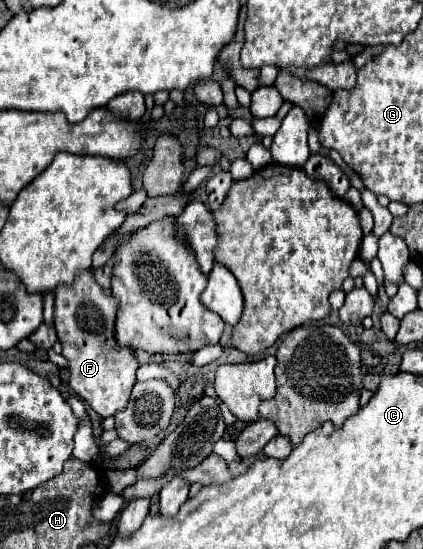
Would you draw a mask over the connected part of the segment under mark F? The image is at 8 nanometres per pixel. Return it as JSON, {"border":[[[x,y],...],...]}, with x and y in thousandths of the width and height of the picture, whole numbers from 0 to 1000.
{"border":[[[206,490],[168,519],[130,526],[130,599],[149,628],[149,650],[163,658],[163,709],[206,734],[234,760],[267,760],[305,734],[310,709],[324,698],[324,647],[305,632],[267,632],[267,588],[277,548],[248,530]]]}

